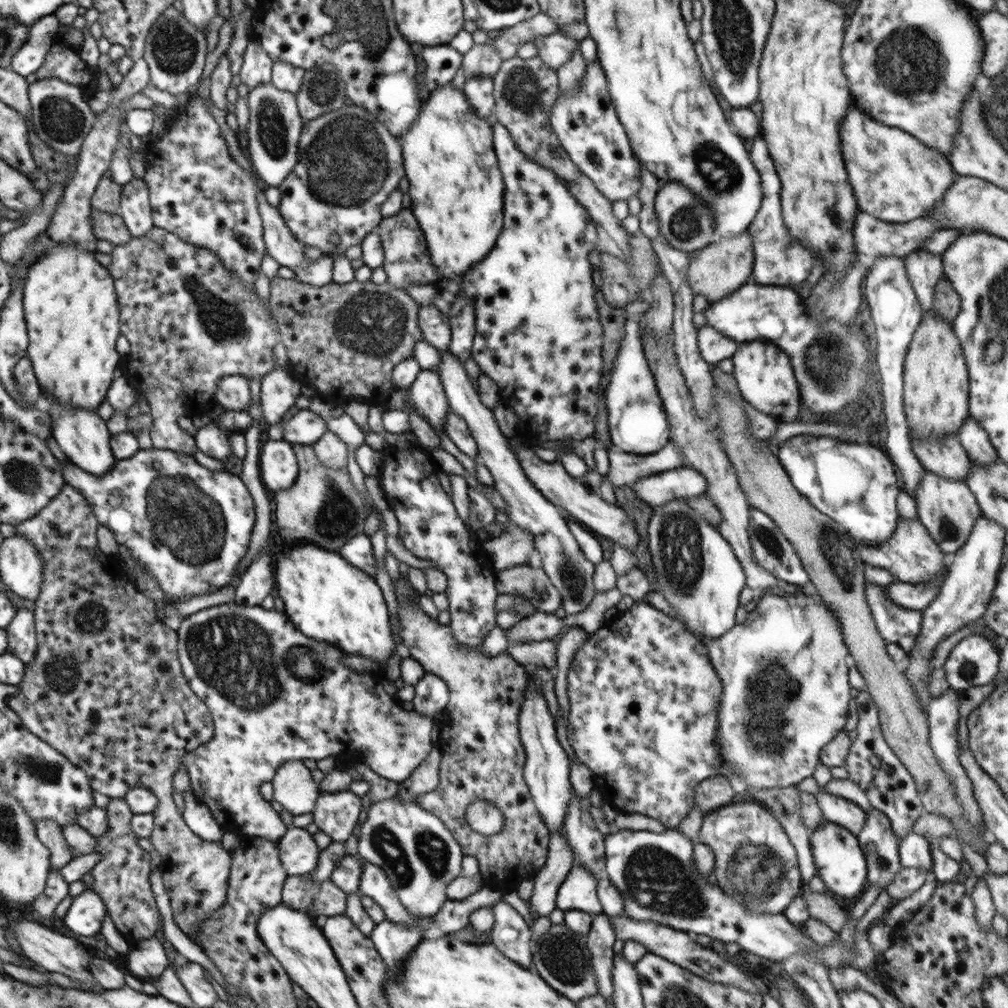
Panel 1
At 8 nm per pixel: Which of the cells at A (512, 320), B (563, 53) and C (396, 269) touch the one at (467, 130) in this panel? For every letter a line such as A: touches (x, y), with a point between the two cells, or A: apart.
A: touches (502, 200)
B: apart
C: touches (425, 244)

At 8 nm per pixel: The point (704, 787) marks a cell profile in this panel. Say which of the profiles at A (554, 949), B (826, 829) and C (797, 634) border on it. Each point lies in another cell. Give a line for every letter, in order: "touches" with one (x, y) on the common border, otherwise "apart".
A: apart
B: apart
C: touches (730, 783)

